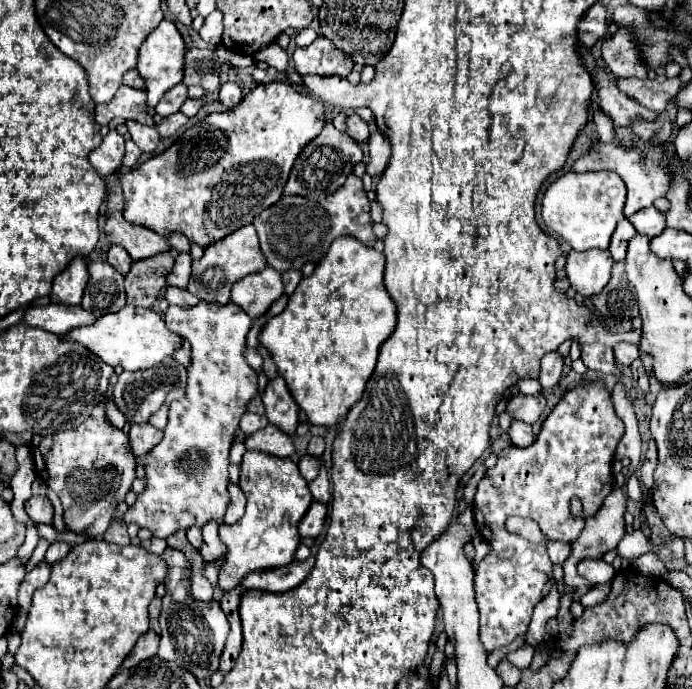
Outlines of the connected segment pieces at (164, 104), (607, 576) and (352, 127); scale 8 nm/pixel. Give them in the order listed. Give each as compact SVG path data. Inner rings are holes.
M176 84L172 90L168 90L168 92L162 96L162 100L160 100L158 106L156 106L156 112L166 118L166 116L178 112L180 106L186 102L186 98L188 98L188 88L186 88L184 84Z
M582 558L578 564L578 574L590 580L592 584L610 584L616 576L616 570L602 558Z
M350 114L348 116L348 136L350 138L356 138L356 142L358 144L362 144L362 142L368 142L368 136L370 136L370 130L368 130L368 124L360 118L360 116L356 116L356 114Z

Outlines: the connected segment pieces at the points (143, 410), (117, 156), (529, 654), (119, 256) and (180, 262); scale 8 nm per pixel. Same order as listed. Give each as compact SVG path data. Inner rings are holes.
M172 356L164 358L164 362L156 364L154 368L140 370L140 372L122 372L118 376L118 384L114 388L114 398L118 410L128 418L130 424L144 424L148 422L150 414L160 410L160 406L166 400L166 394L174 390L176 386L184 386L186 382L186 368L178 364Z
M110 130L108 136L102 140L102 144L90 154L90 164L104 178L118 174L122 168L122 160L124 160L124 136L120 136L116 130Z
M525 643L517 650L509 652L506 656L506 659L518 669L522 670L530 666L534 653L534 648L529 644Z
M110 246L108 250L108 262L118 270L122 272L124 276L130 272L130 264L132 264L132 258L128 256L128 252L120 246Z
M180 254L174 262L174 270L168 274L168 286L176 286L176 288L186 288L188 286L188 280L190 280L190 264L192 264L192 258L190 254Z

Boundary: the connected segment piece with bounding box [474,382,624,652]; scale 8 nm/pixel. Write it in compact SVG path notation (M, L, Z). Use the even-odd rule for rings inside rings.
M590 382L576 386L568 390L562 400L554 406L554 410L548 414L548 418L542 424L540 434L536 436L534 444L528 448L506 448L498 454L498 462L494 468L488 470L488 474L480 480L476 498L474 498L474 522L476 528L482 530L484 538L490 544L488 556L480 562L476 576L474 576L474 590L480 614L479 636L486 648L486 652L492 652L494 648L506 646L518 636L524 636L532 618L532 612L536 604L542 600L542 590L552 580L552 568L554 564L548 558L546 544L550 540L566 540L574 542L582 528L586 518L596 514L596 510L602 506L604 498L612 492L612 458L616 452L616 446L620 438L624 436L624 422L616 416L610 392L604 382ZM578 496L584 504L584 516L576 518L570 512L570 500ZM508 516L528 516L544 534L544 542L532 544L524 540L520 534L508 534L504 528L504 522Z

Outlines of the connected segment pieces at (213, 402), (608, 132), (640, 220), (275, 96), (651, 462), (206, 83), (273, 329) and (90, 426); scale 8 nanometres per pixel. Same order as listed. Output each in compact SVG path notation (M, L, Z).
M200 302L192 308L170 306L164 314L164 322L168 330L180 332L180 336L188 338L192 344L192 360L188 364L188 382L184 398L170 404L168 426L164 430L162 442L144 458L138 458L138 464L146 468L146 490L138 494L136 504L120 516L124 524L136 522L140 528L152 530L158 538L168 538L176 530L190 526L204 526L210 520L222 522L228 508L228 454L232 446L232 434L238 428L240 416L246 412L246 404L258 392L256 370L248 366L244 360L246 334L252 326L252 318L234 302L216 304L216 302Z
M598 108L598 110L594 110L592 118L594 118L594 124L596 124L598 138L600 138L602 142L608 142L608 144L618 146L618 142L616 142L616 132L614 132L614 124L612 124L612 118L610 118L608 114L604 114L600 108Z
M654 206L636 212L636 214L630 218L630 222L634 224L634 228L636 228L640 234L644 234L644 236L648 236L648 238L658 236L658 234L666 228L666 216L664 216L660 210L656 210Z
M282 80L258 84L250 94L244 96L236 110L210 114L196 126L188 128L166 152L152 156L140 168L122 174L122 214L128 222L150 228L156 234L172 236L180 232L190 242L206 248L220 238L236 232L240 226L250 224L260 210L270 208L272 204L276 204L276 200L280 200L294 160L298 158L302 148L322 132L324 124L324 104L318 98L300 94Z
M650 440L650 446L648 446L648 452L646 452L646 458L644 458L644 464L640 468L640 482L652 490L654 488L654 470L656 470L656 464L658 464L658 452L656 452L656 442Z
M220 46L218 50L200 50L192 48L186 52L186 64L184 64L184 84L192 86L198 84L206 92L214 92L220 88L220 66L224 62L230 62L232 66L246 68L252 64L252 58L246 54L236 54Z
M336 238L336 242L332 242L332 246L330 246L326 258L316 266L314 274L308 276L308 278L304 278L304 280L300 282L298 290L290 296L286 310L284 310L282 314L278 314L278 316L272 316L272 318L264 324L264 328L260 330L260 346L264 346L264 348L268 350L272 362L276 364L280 376L284 378L284 382L286 382L286 386L288 386L292 398L296 400L296 404L300 406L300 410L306 412L306 416L308 416L308 420L310 420L312 424L334 426L334 424L338 424L338 422L348 414L350 406L356 404L356 402L362 398L362 394L364 394L366 382L368 382L368 378L370 378L372 372L374 372L374 366L376 366L376 360L378 360L378 352L380 352L380 348L382 348L382 342L388 340L388 336L390 336L390 334L394 332L394 328L396 328L396 304L392 302L392 296L390 296L388 290L384 288L384 262L386 262L386 260L384 260L384 256L382 256L380 252L376 252L374 248L368 250L366 246L360 246L360 242L356 242L354 238Z
M88 418L80 426L56 434L34 434L30 450L36 474L50 486L64 504L64 520L68 530L82 532L90 538L102 538L110 526L116 506L128 494L136 480L136 456L124 430L112 426L106 418Z

